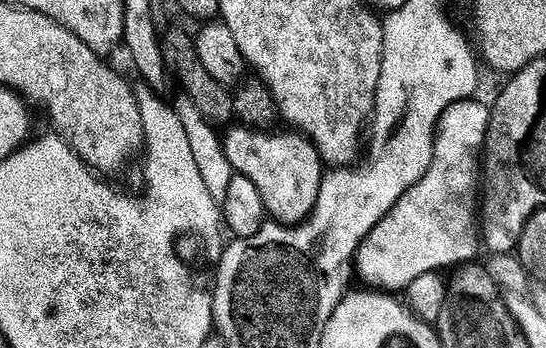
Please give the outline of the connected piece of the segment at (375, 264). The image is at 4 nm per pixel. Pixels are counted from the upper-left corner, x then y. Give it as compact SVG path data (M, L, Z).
M471 99L468 101L457 101L452 103L442 112L441 117L438 118L438 127L434 131L434 158L428 167L428 171L421 179L414 184L408 192L406 192L401 199L392 207L392 211L385 217L375 229L370 232L362 240L362 245L358 248L356 254L356 266L358 265L358 273L367 281L369 288L374 291L398 291L394 289L402 289L402 291L409 290L412 283L416 283L416 279L420 279L429 273L438 273L453 270L459 265L469 265L477 262L478 245L480 249L480 162L484 157L484 150L486 147L486 136L488 135L488 127L490 126L490 110L491 106L486 105L479 99Z

